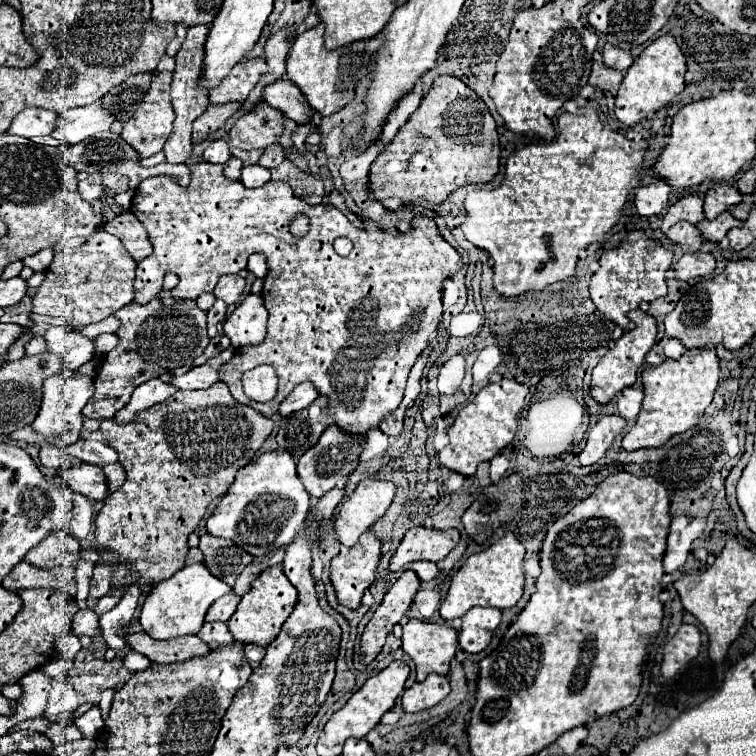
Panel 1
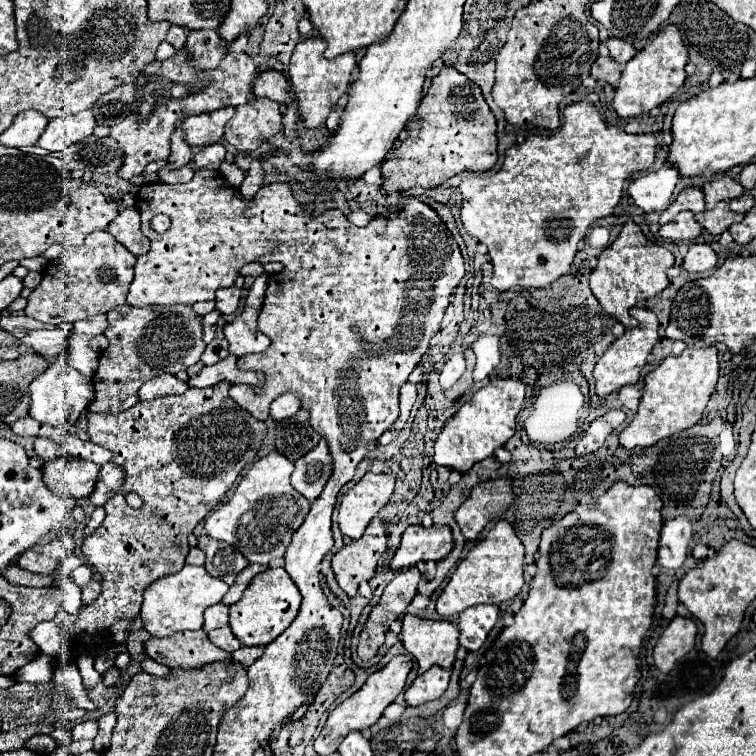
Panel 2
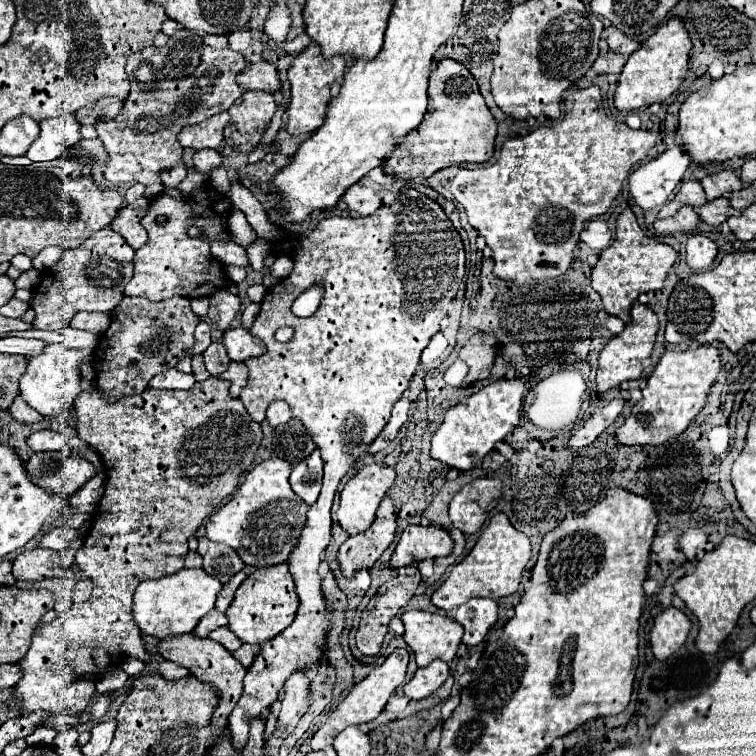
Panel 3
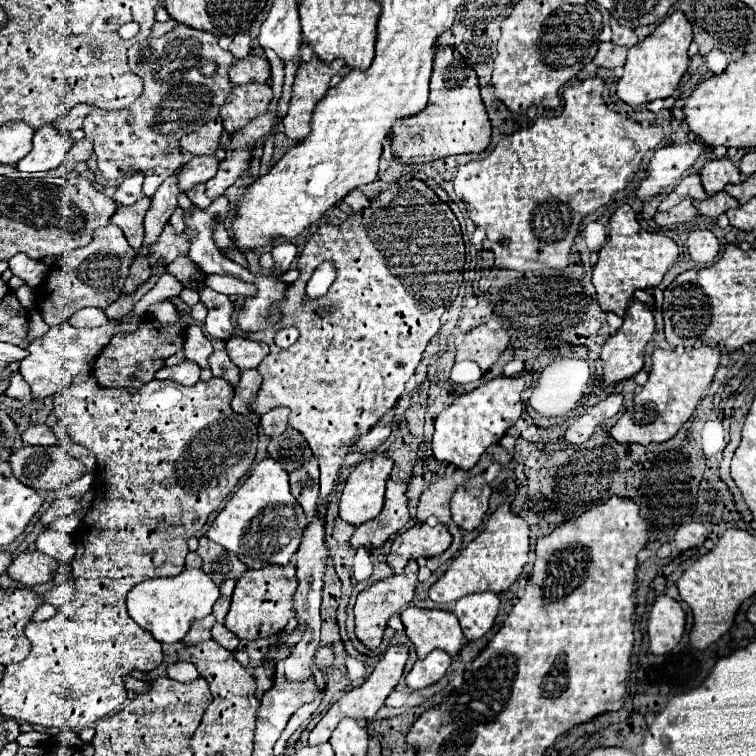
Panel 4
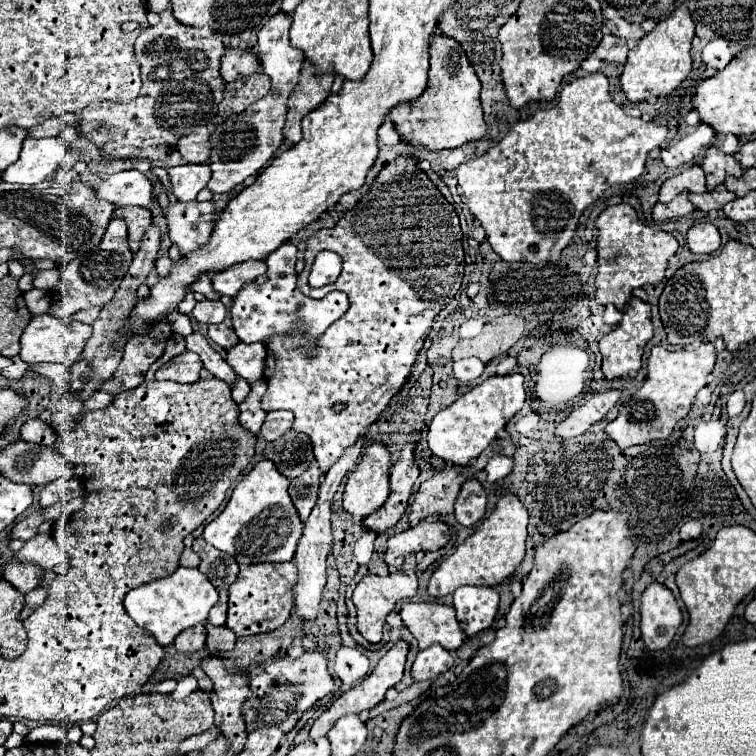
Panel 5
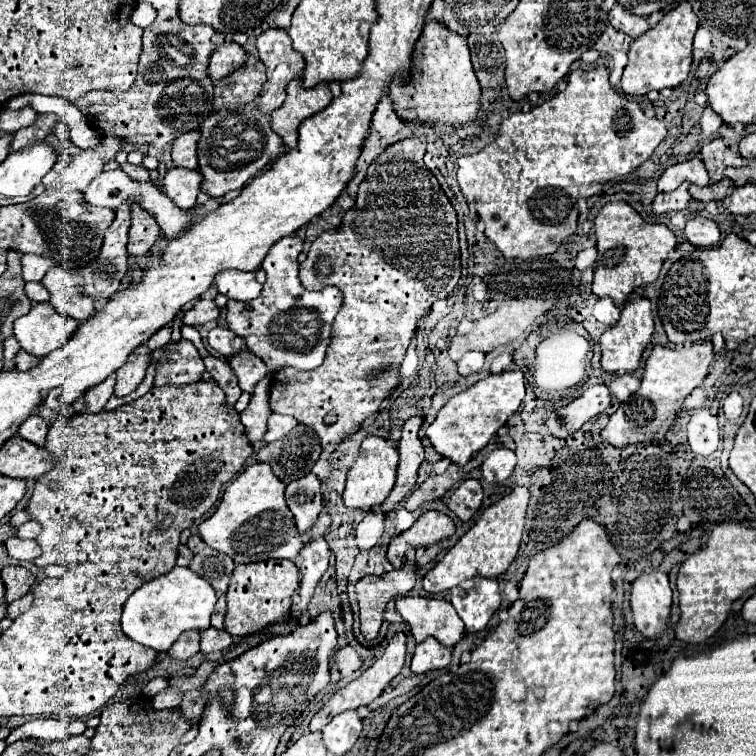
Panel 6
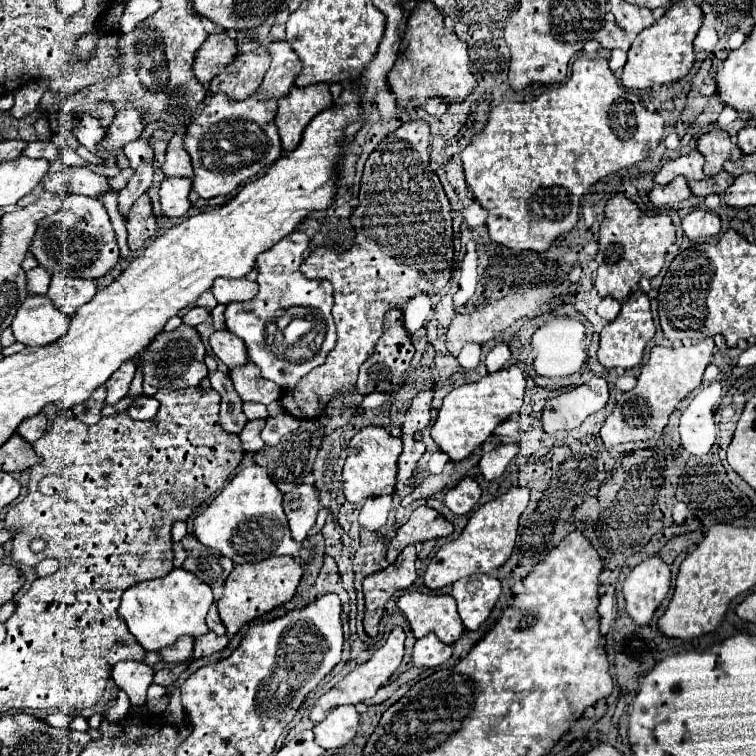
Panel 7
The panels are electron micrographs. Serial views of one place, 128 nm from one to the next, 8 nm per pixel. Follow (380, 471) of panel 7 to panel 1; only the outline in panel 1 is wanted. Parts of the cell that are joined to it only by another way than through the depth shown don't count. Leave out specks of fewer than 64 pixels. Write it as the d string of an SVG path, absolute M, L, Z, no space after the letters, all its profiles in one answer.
M378 478L362 480L356 490L342 500L334 534L344 546L354 546L364 530L386 514L394 498L394 484Z

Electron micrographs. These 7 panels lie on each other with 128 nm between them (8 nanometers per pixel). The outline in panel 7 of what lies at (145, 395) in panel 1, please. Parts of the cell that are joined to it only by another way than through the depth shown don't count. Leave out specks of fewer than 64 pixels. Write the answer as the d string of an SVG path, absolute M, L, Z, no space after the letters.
M182 324L172 332L160 332L144 350L142 354L142 374L144 384L142 390L146 396L154 396L158 390L182 390L182 388L196 388L202 378L208 376L204 364L204 344L196 328Z

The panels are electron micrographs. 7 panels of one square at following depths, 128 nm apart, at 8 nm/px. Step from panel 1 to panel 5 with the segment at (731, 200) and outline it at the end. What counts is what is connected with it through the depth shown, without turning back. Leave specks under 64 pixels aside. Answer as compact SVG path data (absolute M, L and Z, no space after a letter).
M710 146L710 148L706 150L702 168L704 168L704 172L706 172L706 186L708 186L708 190L712 190L712 188L716 188L718 184L722 184L728 174L732 174L732 176L742 176L742 166L740 166L740 162L738 162L734 156L728 156L728 154L720 152L716 146Z

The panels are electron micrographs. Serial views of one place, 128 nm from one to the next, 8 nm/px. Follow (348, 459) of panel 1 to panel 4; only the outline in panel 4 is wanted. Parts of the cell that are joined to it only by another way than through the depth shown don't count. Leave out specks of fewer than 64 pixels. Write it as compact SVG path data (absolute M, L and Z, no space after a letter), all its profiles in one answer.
M308 462L290 474L290 492L300 502L308 516L316 514L318 506L318 464Z

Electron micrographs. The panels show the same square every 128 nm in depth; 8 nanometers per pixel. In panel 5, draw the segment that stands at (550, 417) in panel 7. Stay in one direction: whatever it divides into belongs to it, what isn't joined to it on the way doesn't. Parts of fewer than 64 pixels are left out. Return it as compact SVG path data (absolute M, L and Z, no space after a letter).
M608 390L602 394L592 394L580 408L574 408L568 412L568 416L556 426L556 436L570 440L588 430L594 422L602 420L606 412L616 404L620 396L620 390Z

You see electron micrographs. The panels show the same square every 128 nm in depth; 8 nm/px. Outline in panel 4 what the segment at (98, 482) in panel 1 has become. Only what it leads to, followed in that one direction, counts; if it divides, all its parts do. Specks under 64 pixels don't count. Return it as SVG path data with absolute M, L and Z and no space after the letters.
M22 446L8 458L12 474L34 490L58 490L84 476L86 468L60 446Z

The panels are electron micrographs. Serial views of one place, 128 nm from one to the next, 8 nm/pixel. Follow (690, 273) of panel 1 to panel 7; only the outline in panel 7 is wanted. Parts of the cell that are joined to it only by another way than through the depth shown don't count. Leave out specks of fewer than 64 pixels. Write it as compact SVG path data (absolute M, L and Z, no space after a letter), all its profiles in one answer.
M696 208L682 218L682 228L692 242L700 242L702 238L712 238L720 232L720 218L712 210Z

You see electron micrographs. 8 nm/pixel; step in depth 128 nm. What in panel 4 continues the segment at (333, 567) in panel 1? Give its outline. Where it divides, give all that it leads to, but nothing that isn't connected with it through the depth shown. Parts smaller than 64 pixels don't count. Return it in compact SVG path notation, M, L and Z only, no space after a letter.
M388 480L386 484L386 500L380 516L376 520L368 520L360 524L352 538L350 544L352 548L366 546L370 550L382 546L392 534L396 534L400 528L406 526L410 520L408 512L408 498L406 498L406 484L400 480Z

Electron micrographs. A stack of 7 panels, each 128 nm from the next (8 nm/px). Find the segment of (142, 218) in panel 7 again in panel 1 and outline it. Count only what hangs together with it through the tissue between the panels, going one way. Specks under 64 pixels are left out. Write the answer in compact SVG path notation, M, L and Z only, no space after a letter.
M120 212L116 218L104 224L104 230L118 236L136 262L152 254L152 244L148 240L148 234L132 212Z

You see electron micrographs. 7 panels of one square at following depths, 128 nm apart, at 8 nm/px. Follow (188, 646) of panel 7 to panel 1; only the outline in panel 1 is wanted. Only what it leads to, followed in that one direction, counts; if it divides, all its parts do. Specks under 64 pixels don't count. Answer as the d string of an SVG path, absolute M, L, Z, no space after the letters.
M234 592L222 596L220 600L216 600L210 608L208 608L208 614L206 614L206 622L228 622L230 616L234 614L236 606L240 602L240 596L234 596Z

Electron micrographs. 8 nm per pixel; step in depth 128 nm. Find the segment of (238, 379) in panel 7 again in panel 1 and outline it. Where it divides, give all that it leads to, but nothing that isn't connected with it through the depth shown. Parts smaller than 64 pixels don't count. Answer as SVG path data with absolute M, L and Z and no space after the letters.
M248 294L224 322L224 334L230 338L232 348L258 346L266 338L268 312L260 294Z

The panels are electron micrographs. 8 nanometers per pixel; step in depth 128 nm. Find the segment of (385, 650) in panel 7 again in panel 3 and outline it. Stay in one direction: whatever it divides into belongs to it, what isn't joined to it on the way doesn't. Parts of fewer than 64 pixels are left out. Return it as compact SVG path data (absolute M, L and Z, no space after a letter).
M396 648L386 660L384 664L376 666L362 682L358 682L350 694L336 706L336 710L328 716L326 724L322 724L318 728L318 732L312 736L312 750L320 750L328 744L332 744L332 740L346 728L346 726L352 726L352 724L362 724L362 722L370 722L374 720L386 706L388 698L394 694L394 690L404 682L404 676L406 676L406 666L408 666L408 652L402 650L402 648Z

